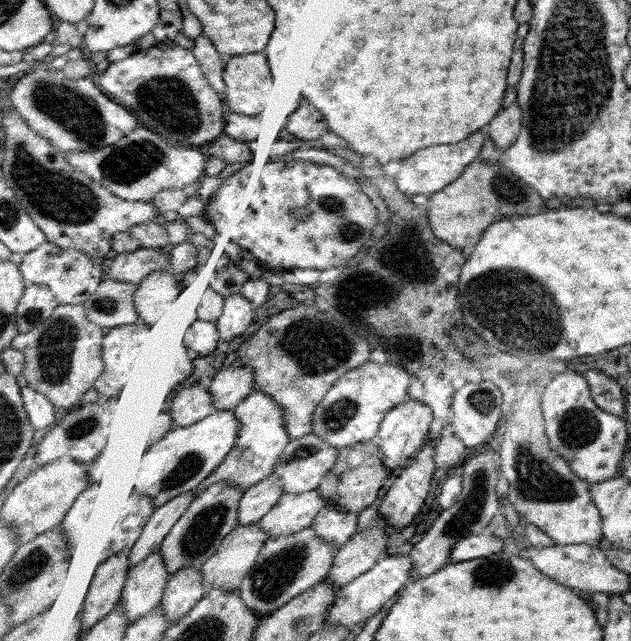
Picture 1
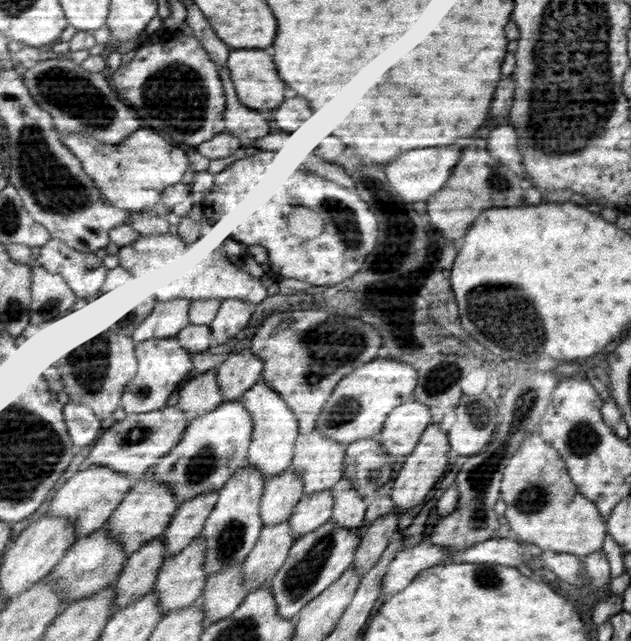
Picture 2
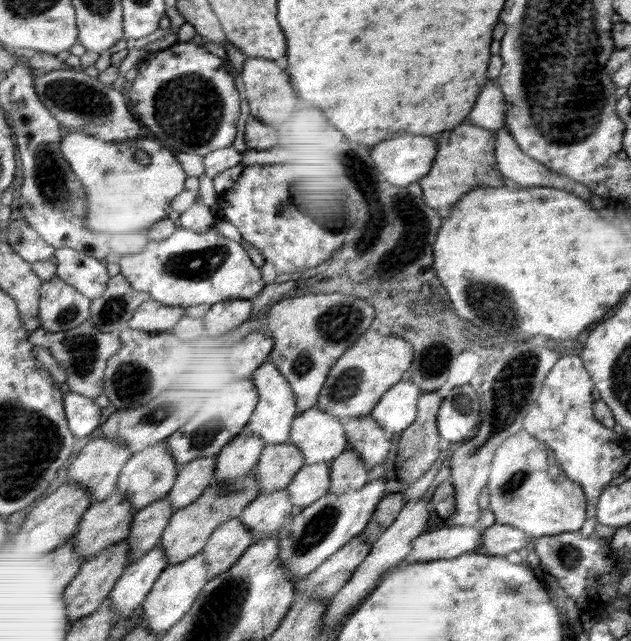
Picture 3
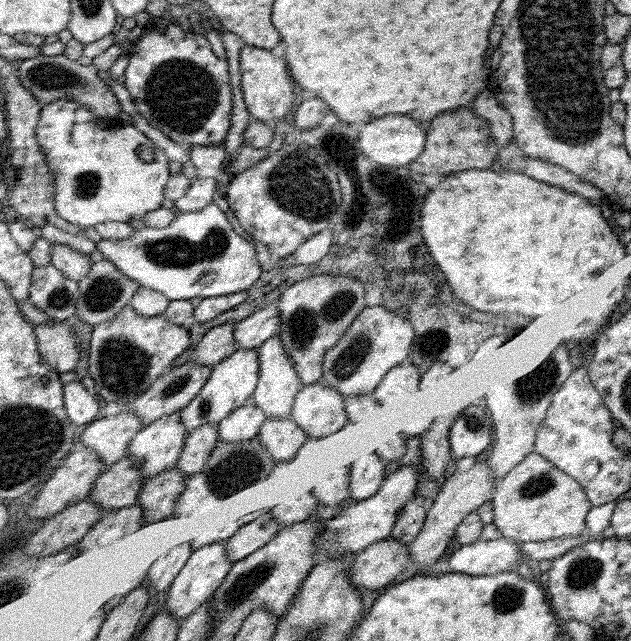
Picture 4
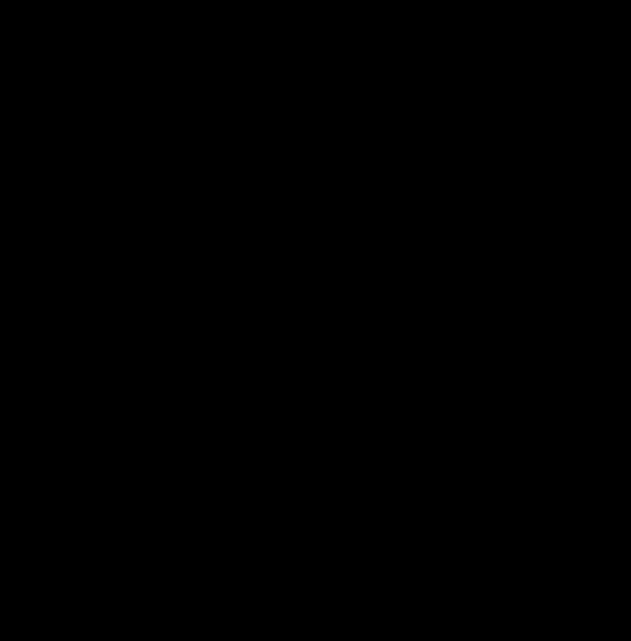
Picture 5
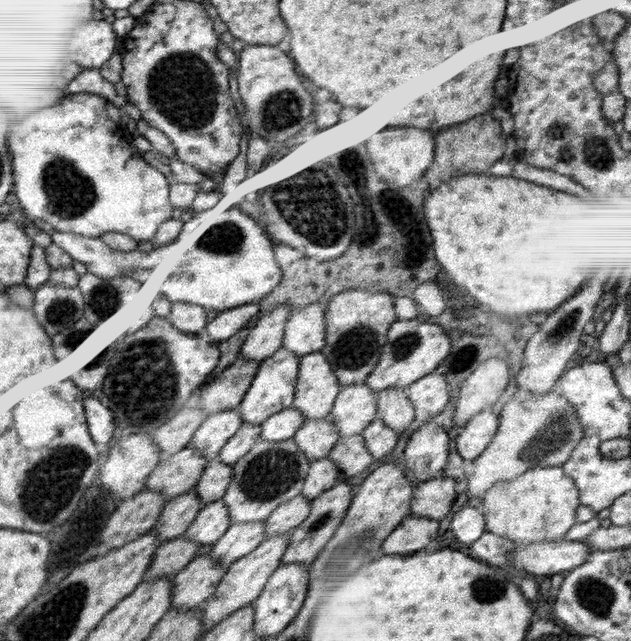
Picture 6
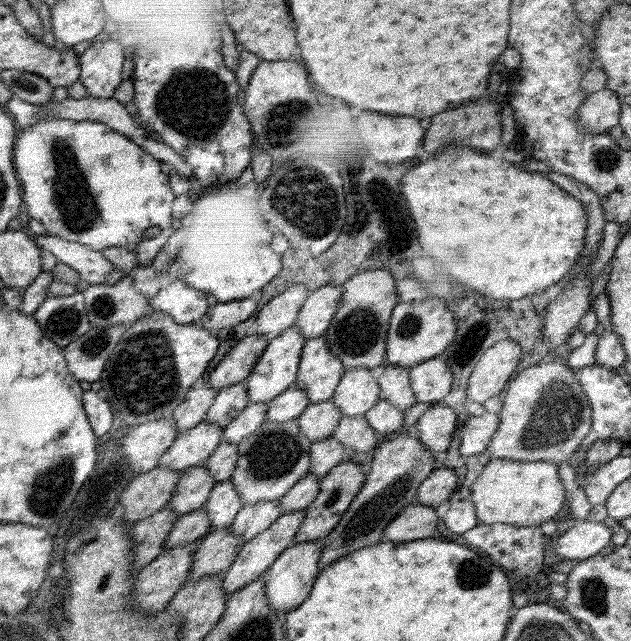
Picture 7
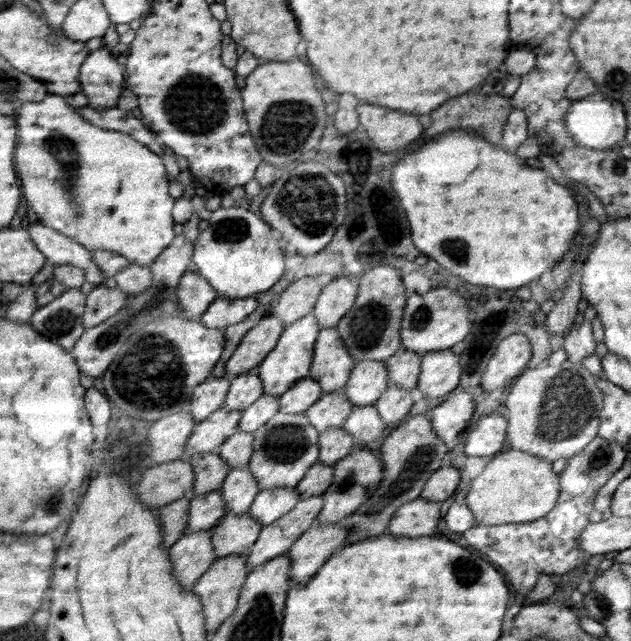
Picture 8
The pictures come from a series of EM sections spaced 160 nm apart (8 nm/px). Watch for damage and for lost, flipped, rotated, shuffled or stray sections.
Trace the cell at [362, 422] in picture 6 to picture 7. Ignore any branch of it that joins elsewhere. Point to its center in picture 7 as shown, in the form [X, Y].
[359, 391]

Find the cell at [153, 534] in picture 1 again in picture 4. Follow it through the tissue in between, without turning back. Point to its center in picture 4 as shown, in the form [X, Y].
[204, 440]

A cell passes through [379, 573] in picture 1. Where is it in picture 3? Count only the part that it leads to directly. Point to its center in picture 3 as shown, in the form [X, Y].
[448, 542]

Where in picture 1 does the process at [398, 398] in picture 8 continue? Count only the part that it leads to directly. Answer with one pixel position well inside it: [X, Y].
[337, 526]

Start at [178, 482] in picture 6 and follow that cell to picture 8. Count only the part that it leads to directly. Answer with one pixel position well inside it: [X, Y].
[210, 435]

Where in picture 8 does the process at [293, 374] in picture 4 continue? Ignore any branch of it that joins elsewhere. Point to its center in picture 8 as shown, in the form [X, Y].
[333, 363]

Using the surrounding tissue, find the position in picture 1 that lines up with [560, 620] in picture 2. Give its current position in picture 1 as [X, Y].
[556, 606]

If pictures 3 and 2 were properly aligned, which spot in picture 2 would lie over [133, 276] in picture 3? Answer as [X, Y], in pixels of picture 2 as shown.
[125, 267]

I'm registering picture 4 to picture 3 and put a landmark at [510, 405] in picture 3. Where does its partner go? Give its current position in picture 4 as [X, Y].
[520, 421]

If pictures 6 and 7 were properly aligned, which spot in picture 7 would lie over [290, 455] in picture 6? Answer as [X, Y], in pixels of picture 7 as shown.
[284, 446]

